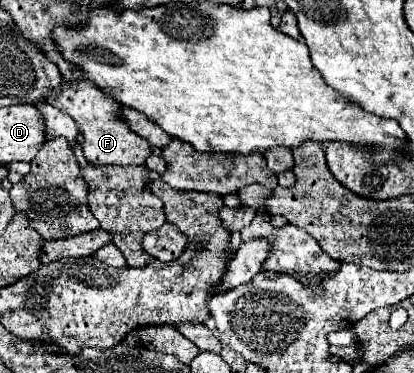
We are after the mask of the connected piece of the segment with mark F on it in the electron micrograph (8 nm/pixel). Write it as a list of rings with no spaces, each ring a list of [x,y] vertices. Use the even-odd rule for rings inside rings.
[[[87,79],[79,83],[63,83],[61,93],[51,97],[49,103],[59,111],[71,115],[79,125],[79,131],[85,135],[82,151],[85,159],[93,165],[143,165],[145,159],[151,155],[151,145],[133,133],[127,123],[121,119],[121,105],[105,95],[99,87],[89,83]]]

